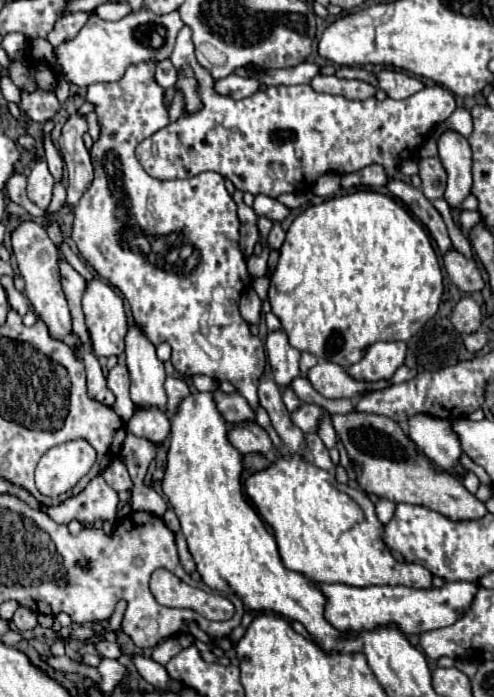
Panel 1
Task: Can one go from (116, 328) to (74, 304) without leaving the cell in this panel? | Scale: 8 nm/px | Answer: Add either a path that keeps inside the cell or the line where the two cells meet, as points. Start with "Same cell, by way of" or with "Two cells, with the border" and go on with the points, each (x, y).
Two cells, with the border (87, 282), (86, 290), (84, 291), (81, 304), (85, 315), (86, 327), (88, 328), (88, 333), (90, 334), (90, 347)

